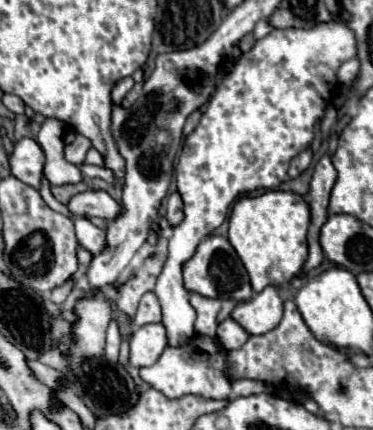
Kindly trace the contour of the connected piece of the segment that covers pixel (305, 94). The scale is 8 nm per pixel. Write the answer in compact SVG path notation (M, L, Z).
M327 21L317 23L311 29L273 29L269 35L259 39L251 51L241 55L229 77L217 87L199 119L199 125L185 139L183 151L174 167L177 191L185 203L185 219L175 227L175 233L169 239L169 257L155 287L155 295L161 303L161 323L167 329L167 341L171 347L187 345L195 335L195 309L189 303L189 291L183 287L183 263L191 259L201 239L227 219L229 207L237 197L257 189L277 189L279 183L287 179L289 161L313 141L313 125L323 117L331 101L331 89L337 85L337 69L343 61L353 57L355 33L345 23Z

